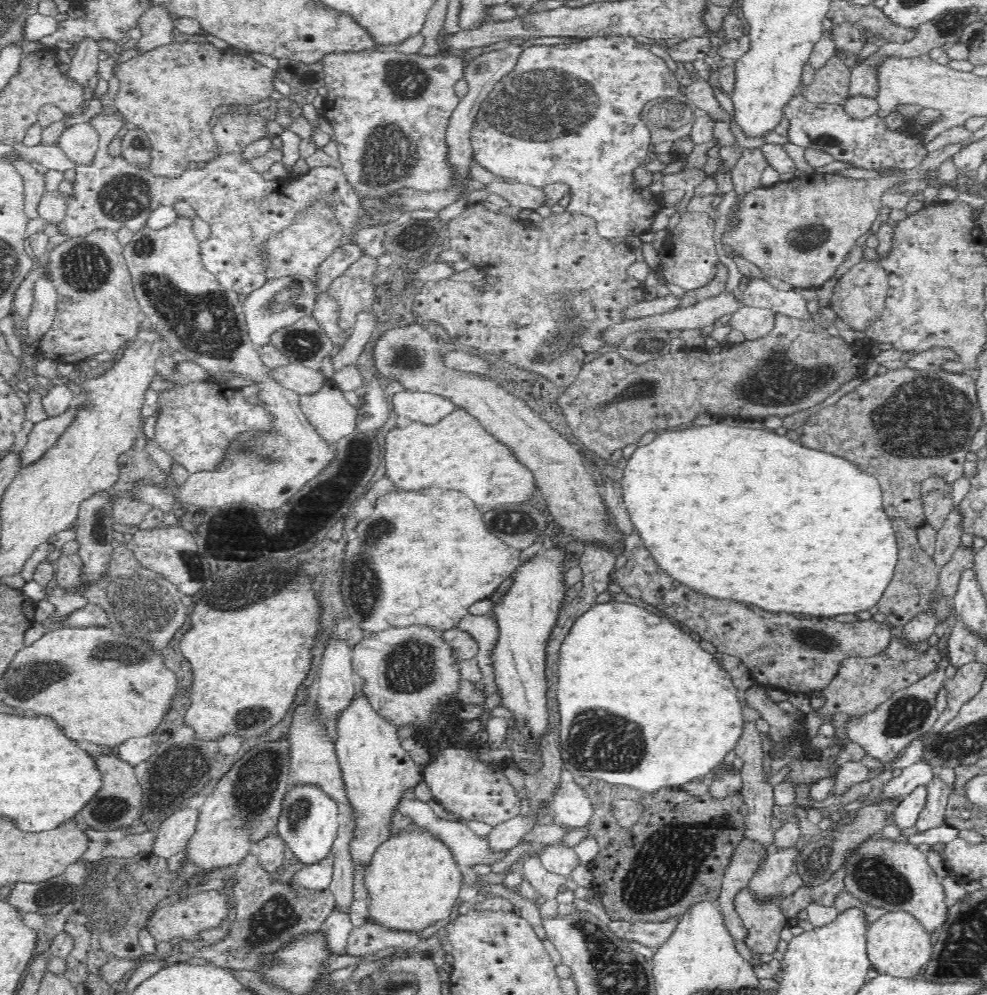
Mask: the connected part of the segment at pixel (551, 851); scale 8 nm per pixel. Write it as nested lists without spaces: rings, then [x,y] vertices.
[[[565,837],[558,842],[544,846],[542,852],[538,854],[538,859],[546,869],[565,874],[569,878],[574,866],[580,862],[580,856],[578,856],[574,844],[568,842]]]

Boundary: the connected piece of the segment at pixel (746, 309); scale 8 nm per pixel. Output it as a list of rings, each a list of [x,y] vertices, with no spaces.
[[[740,305],[731,314],[732,328],[740,330],[748,340],[764,337],[774,328],[777,312],[770,308]]]

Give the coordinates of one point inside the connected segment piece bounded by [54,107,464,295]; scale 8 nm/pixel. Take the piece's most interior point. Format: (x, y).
(244, 211)

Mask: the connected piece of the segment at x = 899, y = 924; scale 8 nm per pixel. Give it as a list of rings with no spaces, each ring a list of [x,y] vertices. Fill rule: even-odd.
[[[891,910],[878,916],[876,920],[869,922],[869,927],[866,933],[867,940],[867,955],[871,965],[877,970],[878,973],[890,974],[900,978],[918,978],[921,966],[929,957],[930,952],[930,937],[926,927],[905,910]]]

